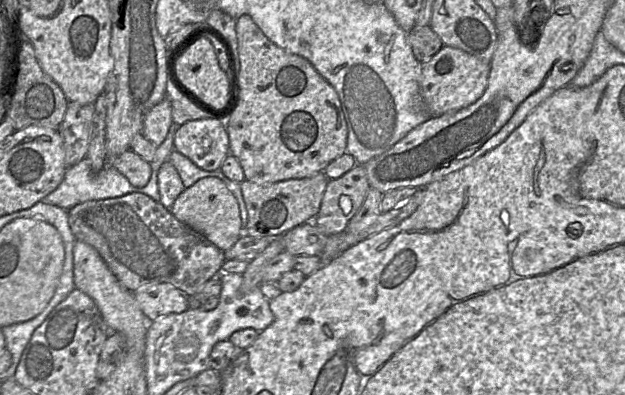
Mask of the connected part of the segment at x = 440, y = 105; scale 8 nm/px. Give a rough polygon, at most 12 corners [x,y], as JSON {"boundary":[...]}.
{"boundary":[[443,45],[421,63],[431,117],[477,101],[490,62]]}

